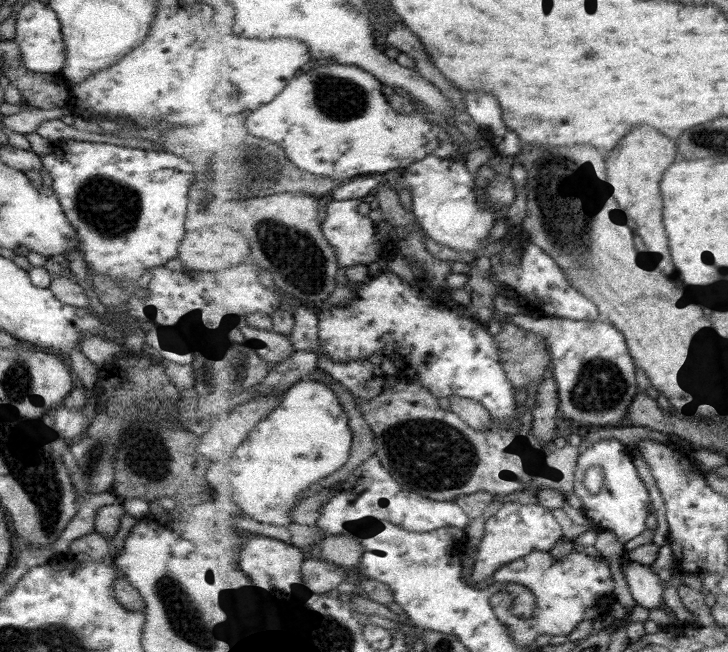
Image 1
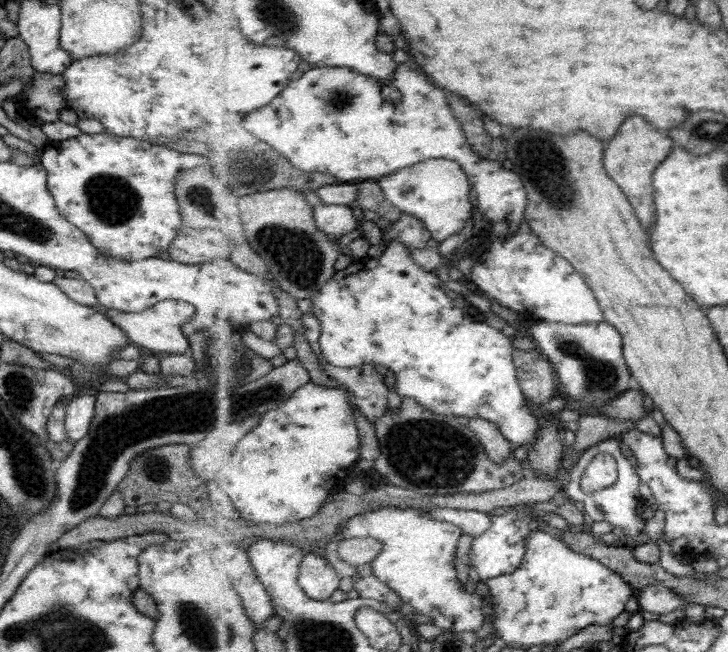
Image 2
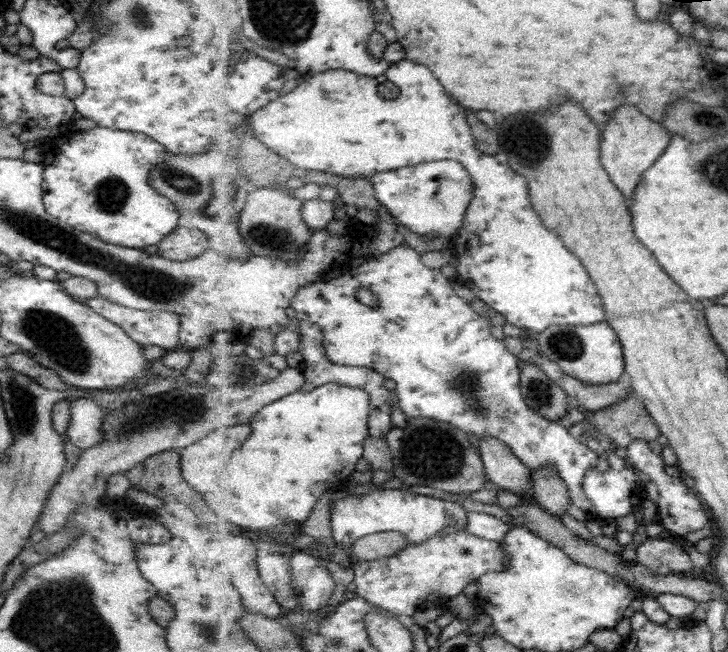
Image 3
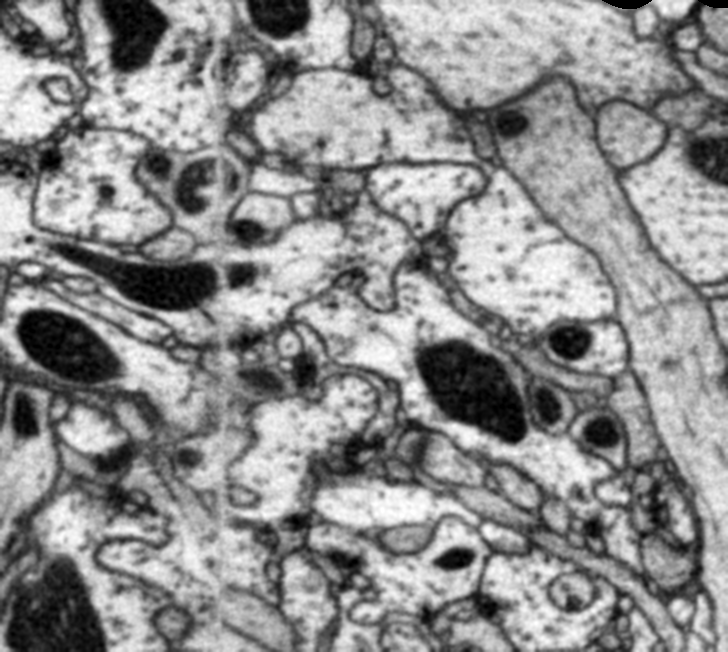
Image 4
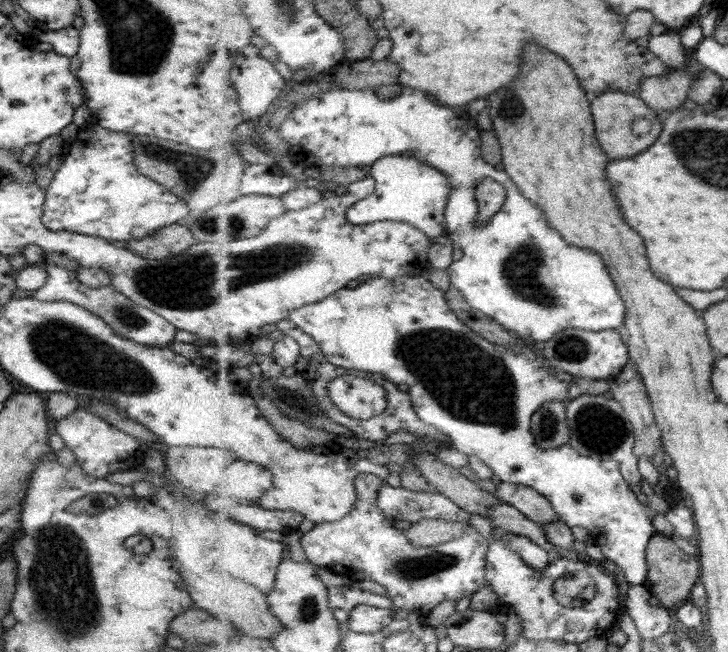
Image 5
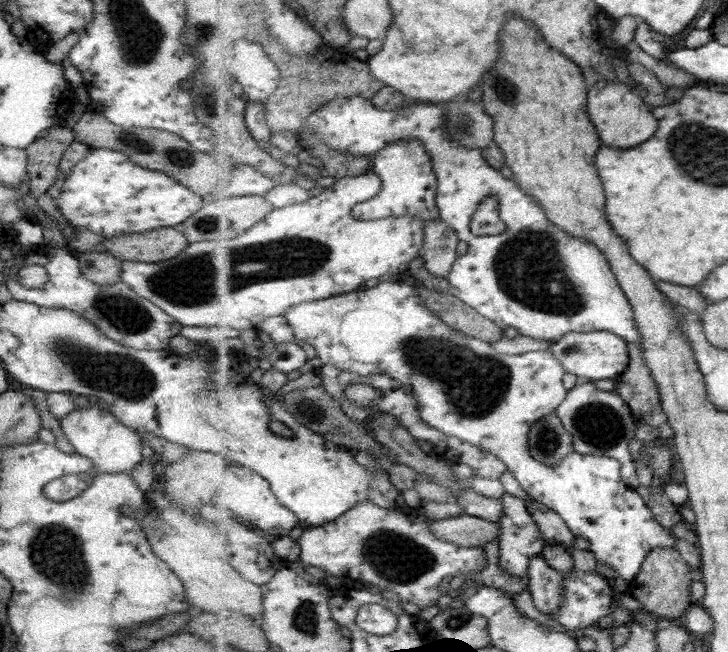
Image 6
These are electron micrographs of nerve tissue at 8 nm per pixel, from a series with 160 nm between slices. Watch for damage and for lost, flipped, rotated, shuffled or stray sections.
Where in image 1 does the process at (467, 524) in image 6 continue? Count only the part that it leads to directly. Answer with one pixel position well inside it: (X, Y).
(340, 550)

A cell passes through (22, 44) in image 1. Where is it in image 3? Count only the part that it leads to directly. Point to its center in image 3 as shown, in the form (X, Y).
(48, 17)

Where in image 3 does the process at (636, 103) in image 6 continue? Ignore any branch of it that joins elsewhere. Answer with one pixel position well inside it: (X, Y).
(633, 143)

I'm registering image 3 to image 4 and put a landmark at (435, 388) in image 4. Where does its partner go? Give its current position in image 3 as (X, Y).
(436, 388)

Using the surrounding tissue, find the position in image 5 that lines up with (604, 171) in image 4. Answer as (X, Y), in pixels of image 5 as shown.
(603, 175)

